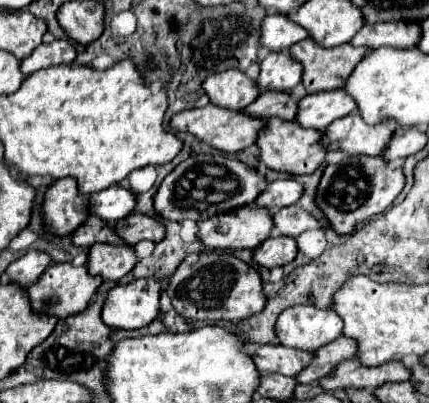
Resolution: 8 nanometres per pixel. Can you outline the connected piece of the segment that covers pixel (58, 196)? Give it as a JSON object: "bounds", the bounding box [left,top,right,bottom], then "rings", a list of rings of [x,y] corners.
{"bounds":[41,178,89,236],"rings":[[[61,178],[45,192],[41,210],[43,228],[49,236],[67,236],[89,216],[89,198],[79,194],[75,178]]]}

